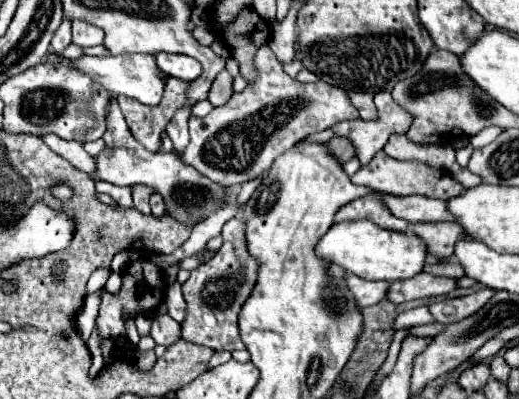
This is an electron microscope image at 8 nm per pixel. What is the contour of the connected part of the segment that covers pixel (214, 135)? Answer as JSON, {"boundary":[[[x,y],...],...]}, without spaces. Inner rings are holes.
{"boundary":[[[263,45],[255,55],[255,67],[259,77],[253,85],[247,85],[243,93],[235,93],[223,107],[215,107],[207,117],[191,115],[188,121],[190,142],[181,154],[183,162],[227,187],[241,185],[269,171],[273,161],[303,137],[329,129],[335,121],[359,117],[347,91],[325,81],[299,83],[291,79],[269,45]]]}

